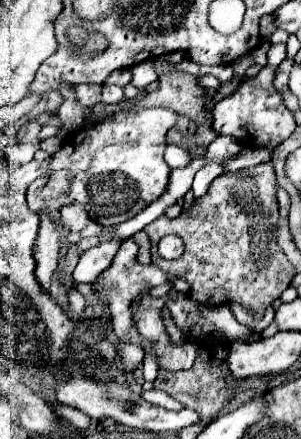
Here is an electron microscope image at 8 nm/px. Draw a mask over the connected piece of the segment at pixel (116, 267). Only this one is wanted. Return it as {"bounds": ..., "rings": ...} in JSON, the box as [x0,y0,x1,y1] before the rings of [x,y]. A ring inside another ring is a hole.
{"bounds":[98,238,168,382],"rings":[[[128,238],[128,240],[120,246],[118,254],[114,256],[112,266],[98,276],[98,278],[100,278],[98,302],[104,304],[104,306],[110,310],[110,314],[112,314],[112,324],[114,324],[114,334],[120,336],[120,338],[124,338],[124,340],[136,342],[136,344],[140,344],[140,346],[146,350],[146,358],[144,358],[144,380],[154,382],[154,380],[156,380],[156,374],[158,374],[158,362],[156,362],[156,356],[150,352],[150,344],[146,344],[146,340],[140,336],[140,332],[132,326],[130,302],[132,302],[136,296],[140,296],[140,292],[142,292],[144,288],[154,288],[154,286],[166,284],[166,282],[168,282],[168,276],[154,264],[138,264],[136,254],[138,254],[138,244],[136,244],[132,238]]]}

